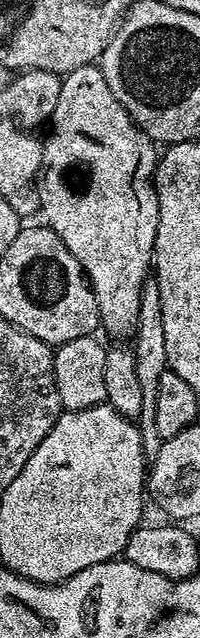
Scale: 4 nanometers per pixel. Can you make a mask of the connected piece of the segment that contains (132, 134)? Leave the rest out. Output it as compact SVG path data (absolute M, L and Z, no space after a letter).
M98 64L77 67L77 71L69 71L63 77L61 83L61 95L57 95L57 107L53 111L49 122L51 134L43 141L43 168L39 170L39 209L43 213L42 220L47 228L52 229L69 247L73 259L83 268L87 274L87 280L91 282L91 290L97 299L97 311L99 312L99 324L102 332L107 332L111 337L130 338L135 332L137 323L137 310L140 307L140 287L147 280L149 270L153 265L155 251L155 236L157 235L157 219L159 218L159 204L155 194L155 166L157 164L157 145L150 137L146 137L135 125L134 119L117 103L113 91L109 91L109 83L105 83L105 75L99 70Z

